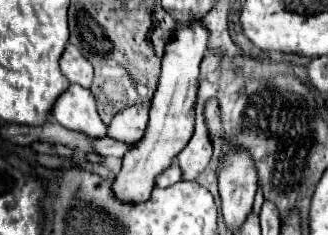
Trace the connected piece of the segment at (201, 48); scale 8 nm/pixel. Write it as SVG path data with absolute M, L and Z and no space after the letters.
M191 21L187 25L179 25L175 31L171 43L165 47L163 63L161 63L161 77L159 87L155 91L155 97L151 101L149 111L149 125L145 129L145 135L131 151L123 157L123 167L119 175L115 177L115 197L121 201L139 203L145 201L155 187L155 177L165 171L173 157L189 143L193 135L193 123L195 123L195 95L199 89L199 63L207 51L209 45L209 31L201 21Z

